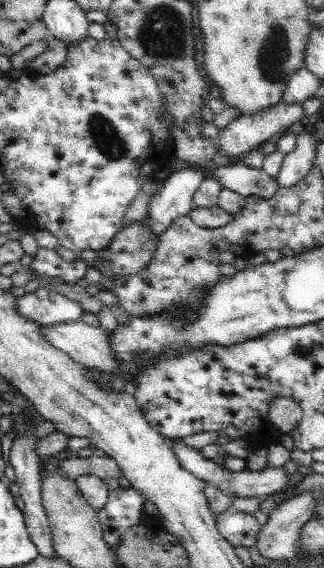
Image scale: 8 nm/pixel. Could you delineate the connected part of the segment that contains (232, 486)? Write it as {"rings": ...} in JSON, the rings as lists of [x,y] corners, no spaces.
{"rings":[[[183,439],[168,441],[183,468],[190,471],[190,473],[193,473],[193,475],[204,481],[206,484],[208,482],[213,484],[227,496],[231,497],[233,494],[234,498],[249,498],[255,496],[264,498],[283,493],[283,491],[290,486],[289,473],[287,473],[285,467],[263,468],[259,471],[245,469],[240,472],[229,472],[229,470],[223,469],[217,463],[205,459],[200,451],[185,445]]]}

